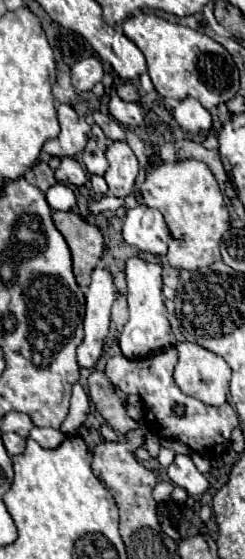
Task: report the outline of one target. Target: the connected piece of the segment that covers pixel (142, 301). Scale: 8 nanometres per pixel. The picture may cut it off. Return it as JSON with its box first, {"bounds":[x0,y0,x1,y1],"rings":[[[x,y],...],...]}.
{"bounds":[119,256,175,358],"rings":[[[139,256],[129,258],[125,266],[127,276],[127,304],[129,304],[129,320],[123,326],[123,332],[119,336],[121,352],[127,358],[145,358],[147,354],[159,352],[167,346],[175,346],[175,336],[171,332],[169,320],[167,320],[167,308],[163,302],[163,268],[159,262],[147,262]]]}

